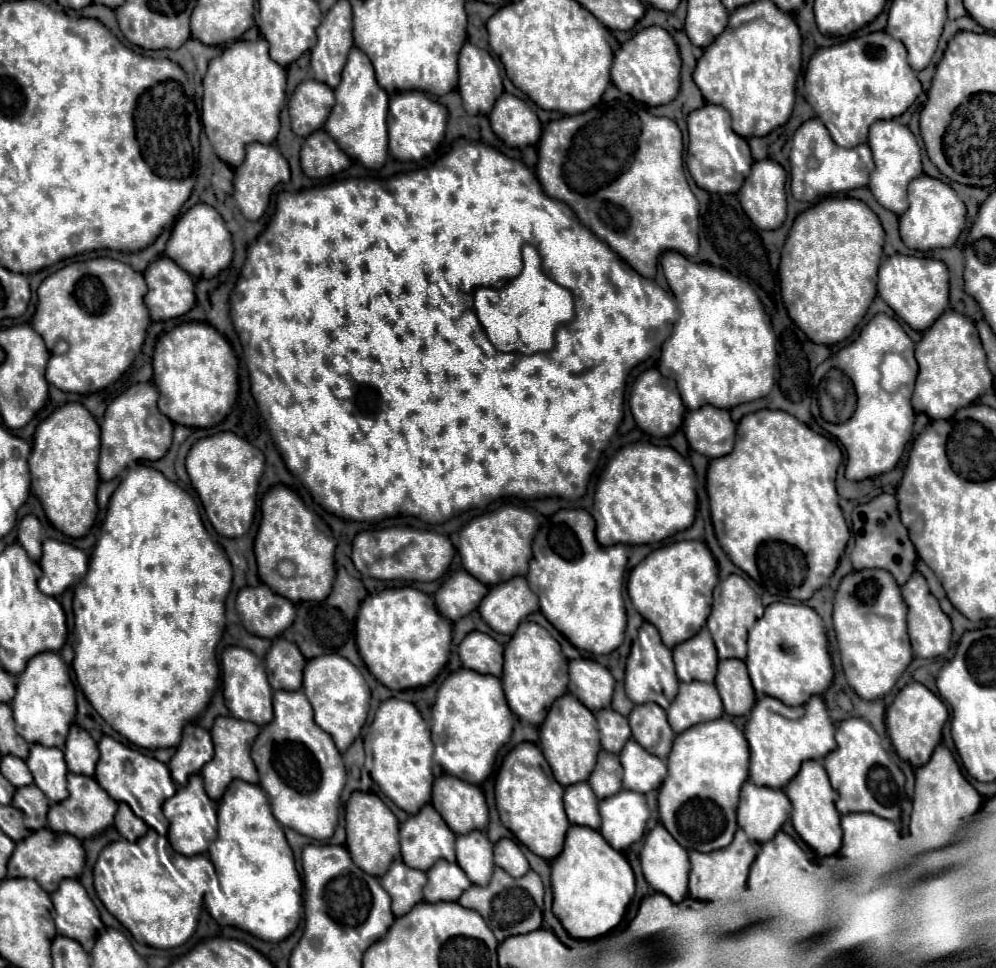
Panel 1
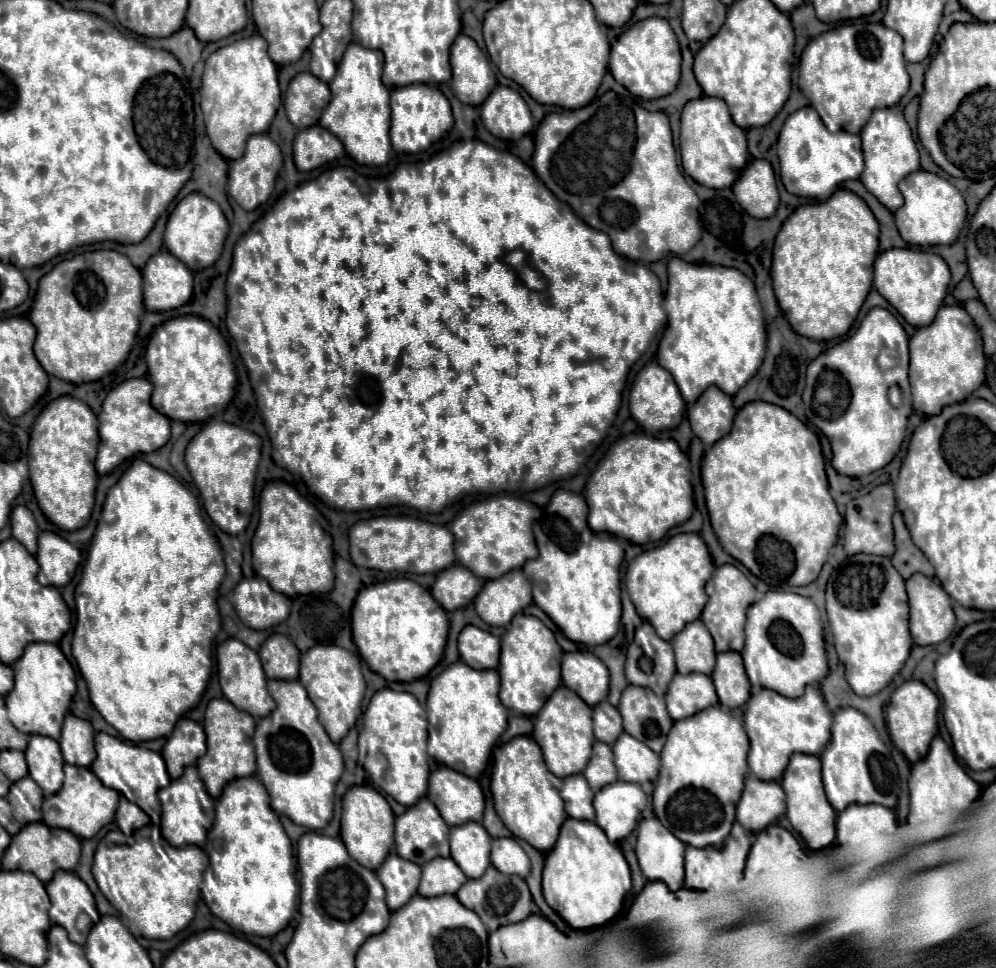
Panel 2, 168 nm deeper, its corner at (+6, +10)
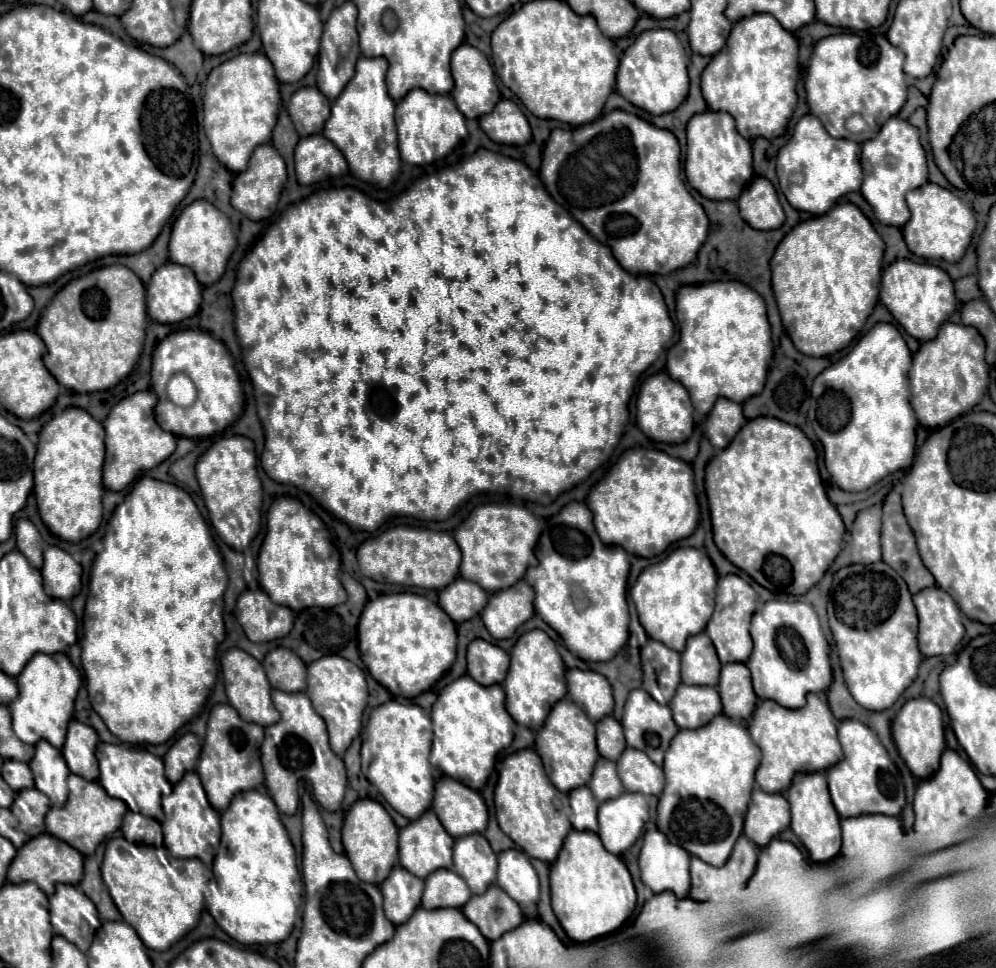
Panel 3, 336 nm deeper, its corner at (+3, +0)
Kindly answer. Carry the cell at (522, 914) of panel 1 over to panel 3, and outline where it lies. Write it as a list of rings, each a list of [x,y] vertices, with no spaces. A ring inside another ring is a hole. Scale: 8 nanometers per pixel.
[[[490,886],[484,894],[472,896],[462,912],[490,942],[498,940],[504,932],[514,930],[524,920],[518,902],[512,902],[500,886]]]

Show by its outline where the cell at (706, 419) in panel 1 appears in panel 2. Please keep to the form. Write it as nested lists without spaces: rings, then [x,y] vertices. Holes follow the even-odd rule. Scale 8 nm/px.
[[[709,386],[687,410],[691,430],[705,446],[715,444],[725,434],[729,434],[733,416],[735,408],[731,404],[731,398],[713,386]]]

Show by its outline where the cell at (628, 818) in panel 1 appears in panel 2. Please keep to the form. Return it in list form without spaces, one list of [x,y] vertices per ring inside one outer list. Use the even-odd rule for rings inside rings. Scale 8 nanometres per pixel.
[[[617,780],[595,794],[593,806],[597,812],[595,824],[609,836],[609,842],[619,842],[637,826],[641,810],[647,806],[647,796],[639,784]]]

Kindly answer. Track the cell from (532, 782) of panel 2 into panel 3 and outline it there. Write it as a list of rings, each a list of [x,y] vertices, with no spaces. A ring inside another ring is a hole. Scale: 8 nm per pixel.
[[[518,750],[497,764],[498,784],[494,792],[496,818],[506,836],[510,836],[528,856],[552,864],[560,846],[572,828],[568,814],[568,796],[548,780],[540,756],[532,750]]]

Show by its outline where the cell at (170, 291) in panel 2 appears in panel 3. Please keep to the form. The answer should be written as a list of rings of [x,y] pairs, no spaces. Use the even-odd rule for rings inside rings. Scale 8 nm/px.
[[[166,262],[152,274],[152,280],[146,286],[148,316],[160,324],[174,324],[194,316],[198,312],[200,302],[202,302],[202,286],[188,266]]]

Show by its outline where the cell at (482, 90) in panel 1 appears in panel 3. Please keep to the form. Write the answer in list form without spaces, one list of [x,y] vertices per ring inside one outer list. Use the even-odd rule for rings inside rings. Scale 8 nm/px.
[[[460,44],[452,54],[452,76],[454,76],[454,90],[450,96],[454,98],[456,106],[466,118],[480,118],[488,112],[492,112],[492,106],[500,100],[498,86],[494,82],[494,70],[488,62],[488,58],[470,44]]]

